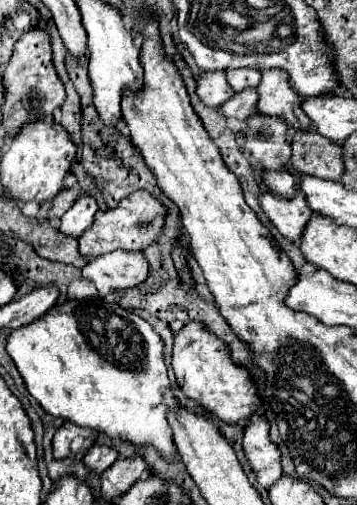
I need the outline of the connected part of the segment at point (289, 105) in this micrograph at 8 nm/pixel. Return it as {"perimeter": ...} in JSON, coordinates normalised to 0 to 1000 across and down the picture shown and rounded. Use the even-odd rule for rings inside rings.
{"perimeter":[[[745,141],[734,145],[734,168],[723,172],[728,200],[723,220],[751,232],[784,232],[829,259],[868,259],[868,236],[835,216],[846,192],[824,184],[801,160],[801,145]]]}

